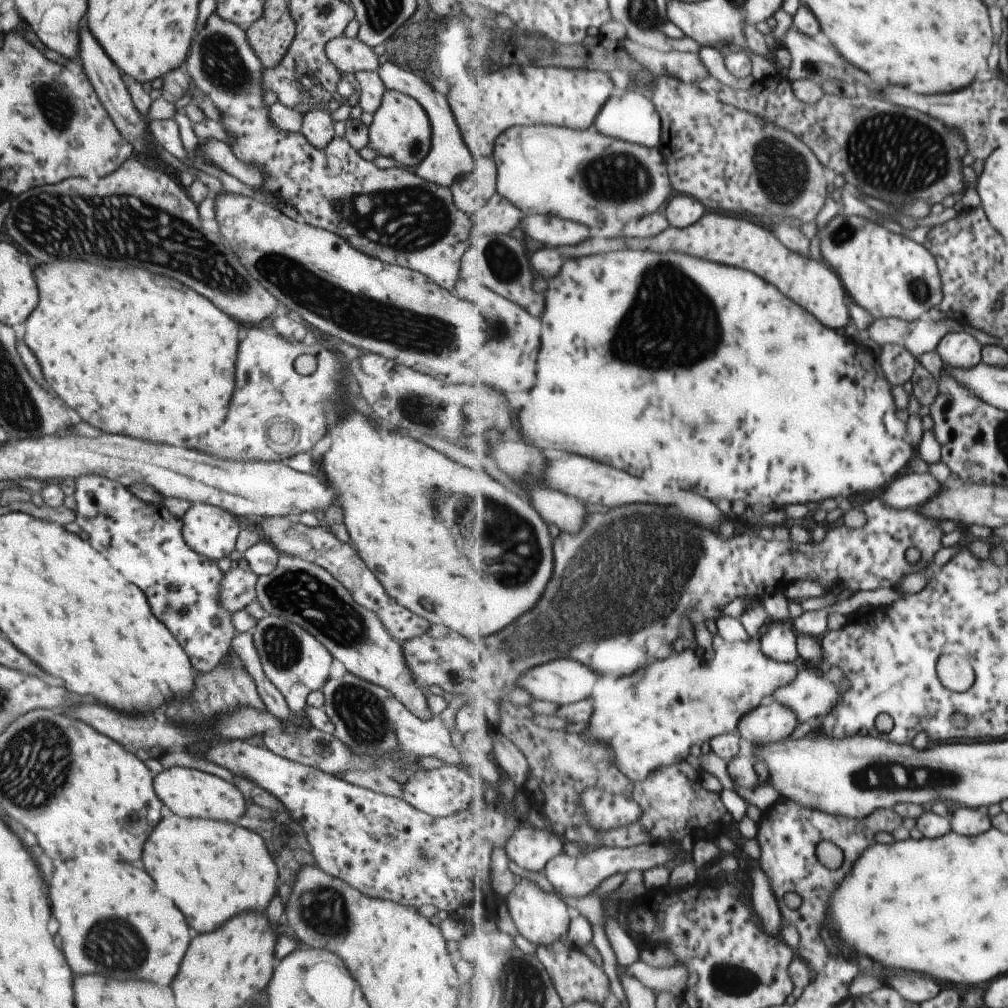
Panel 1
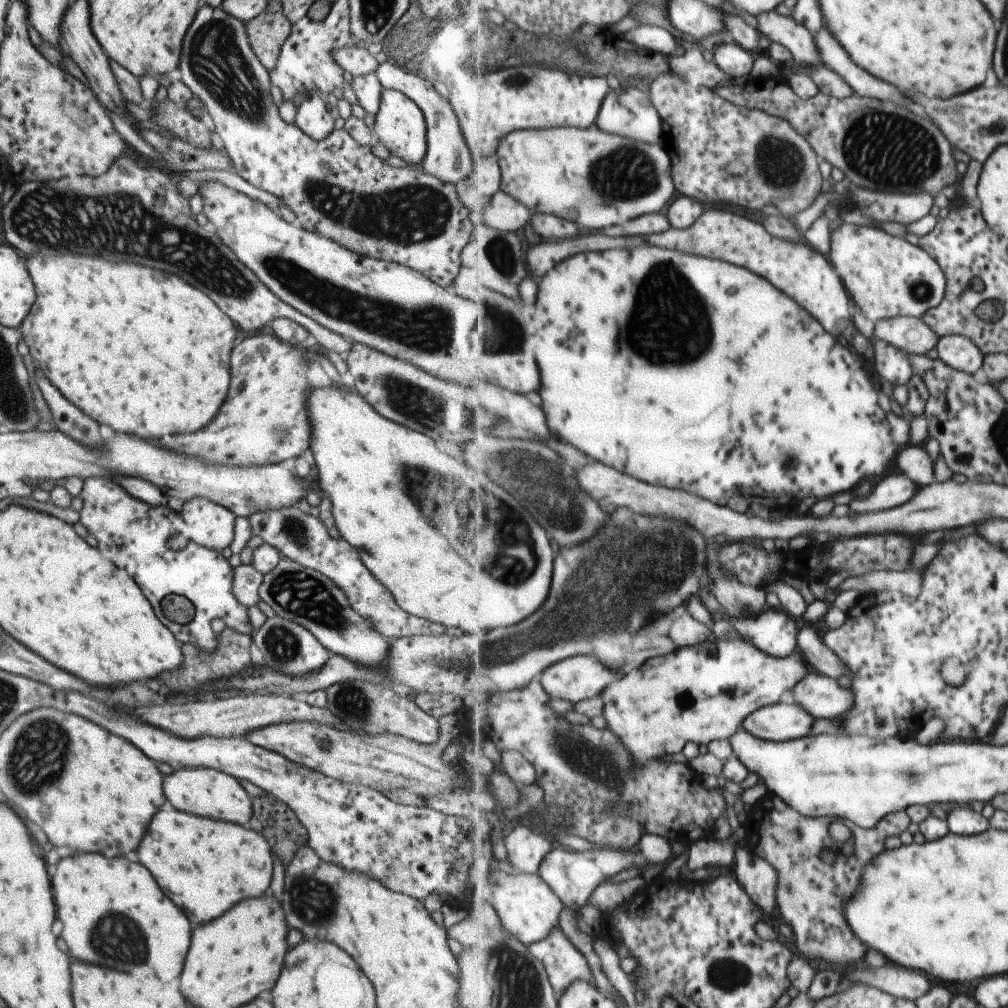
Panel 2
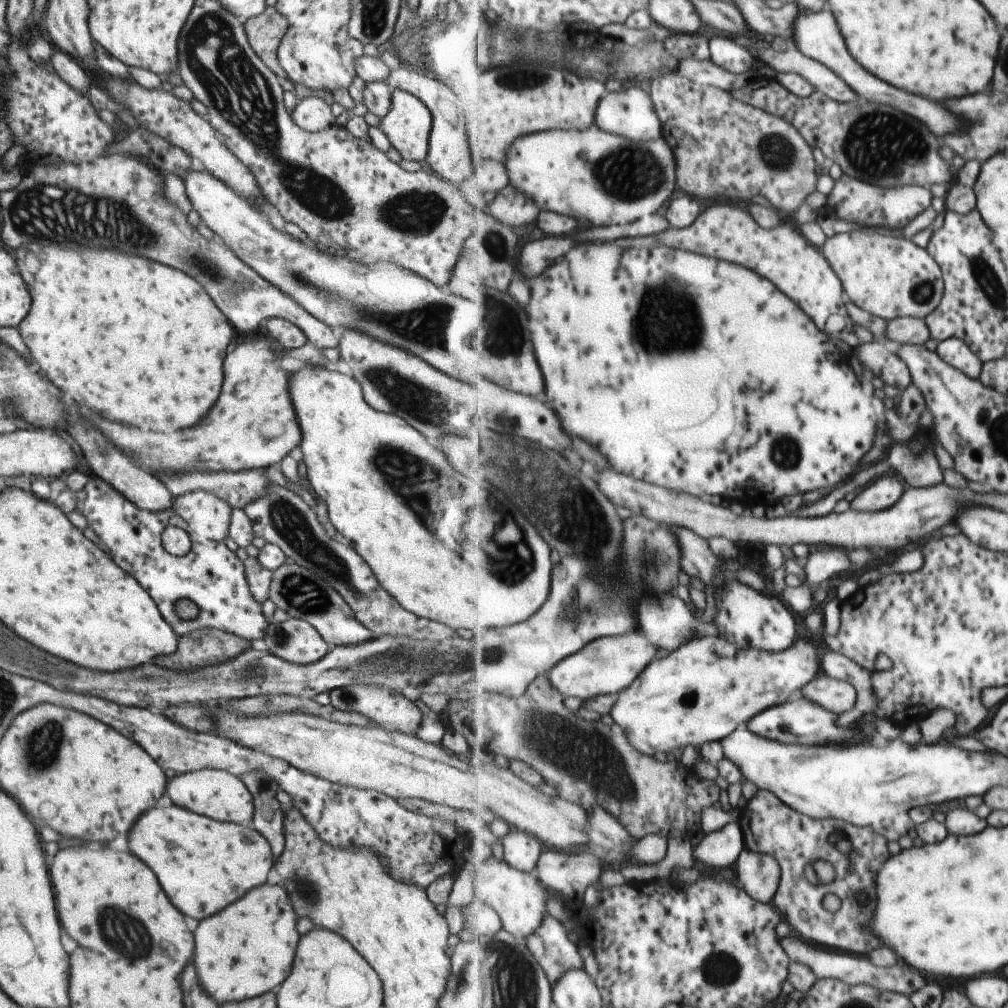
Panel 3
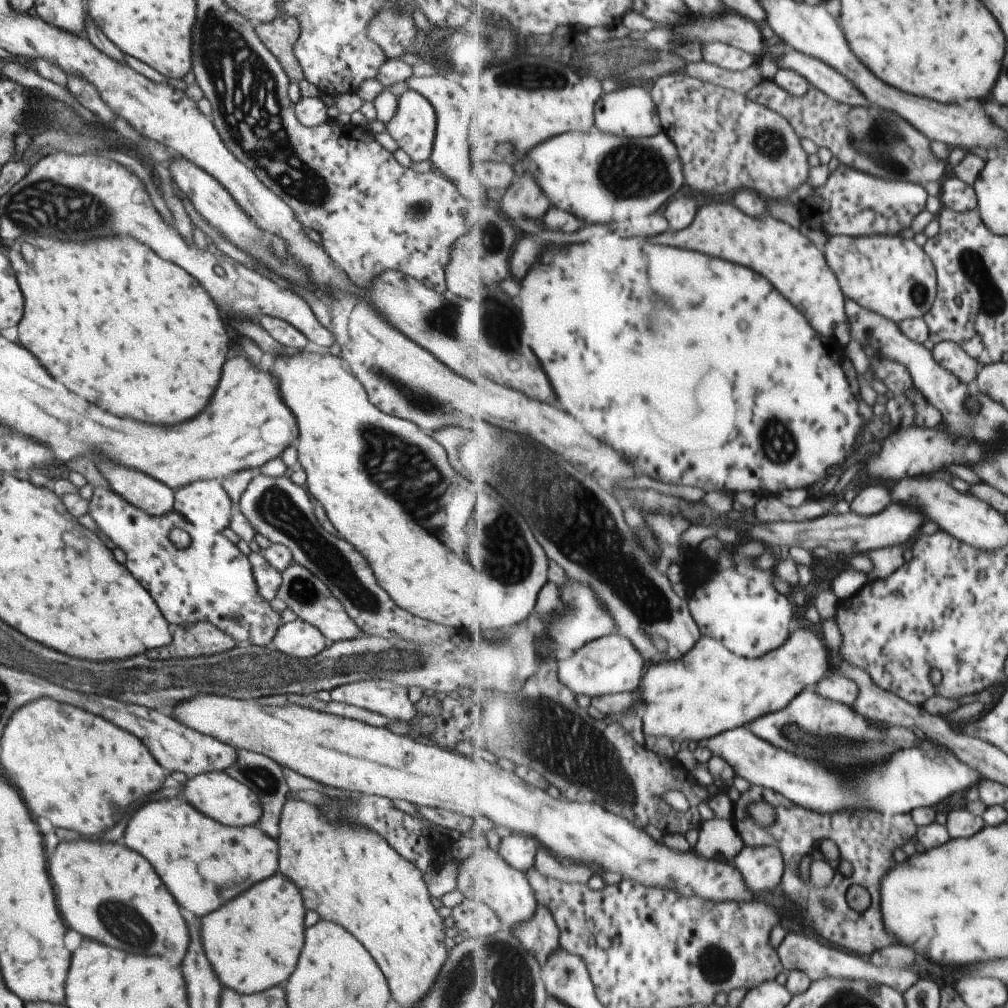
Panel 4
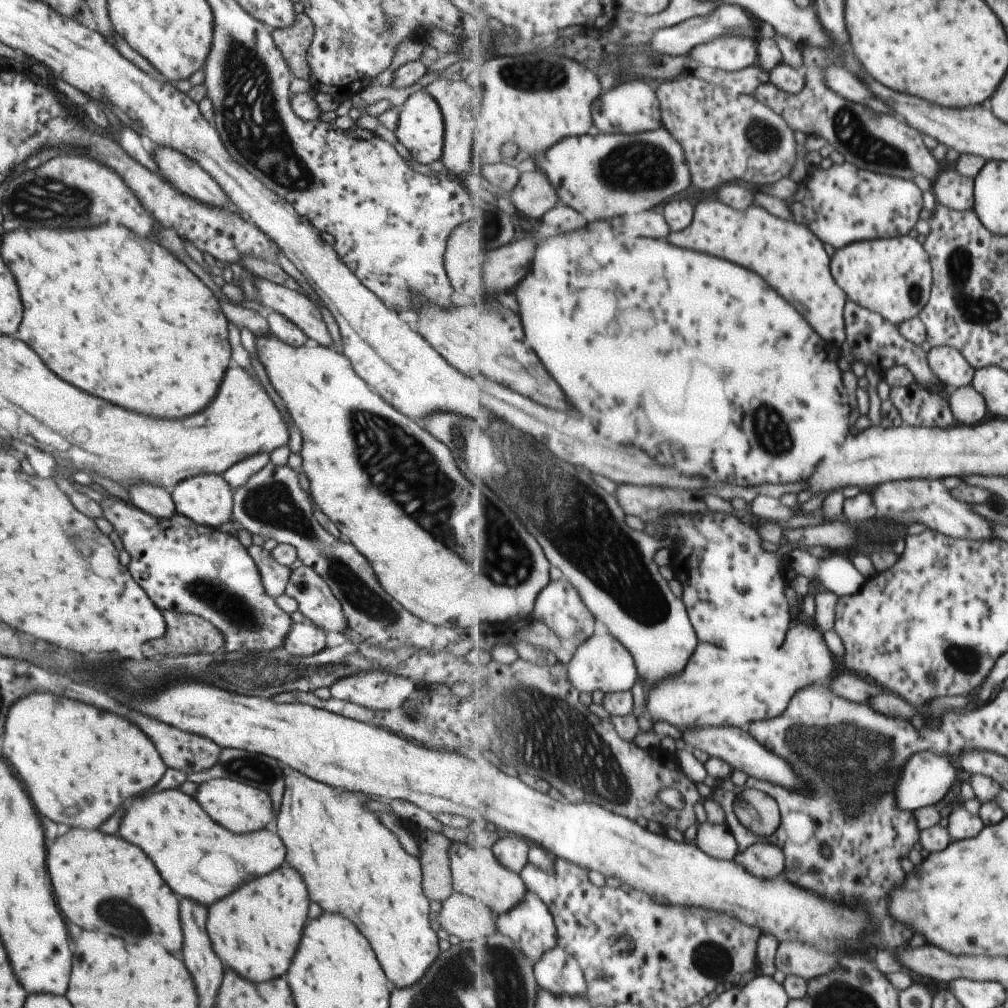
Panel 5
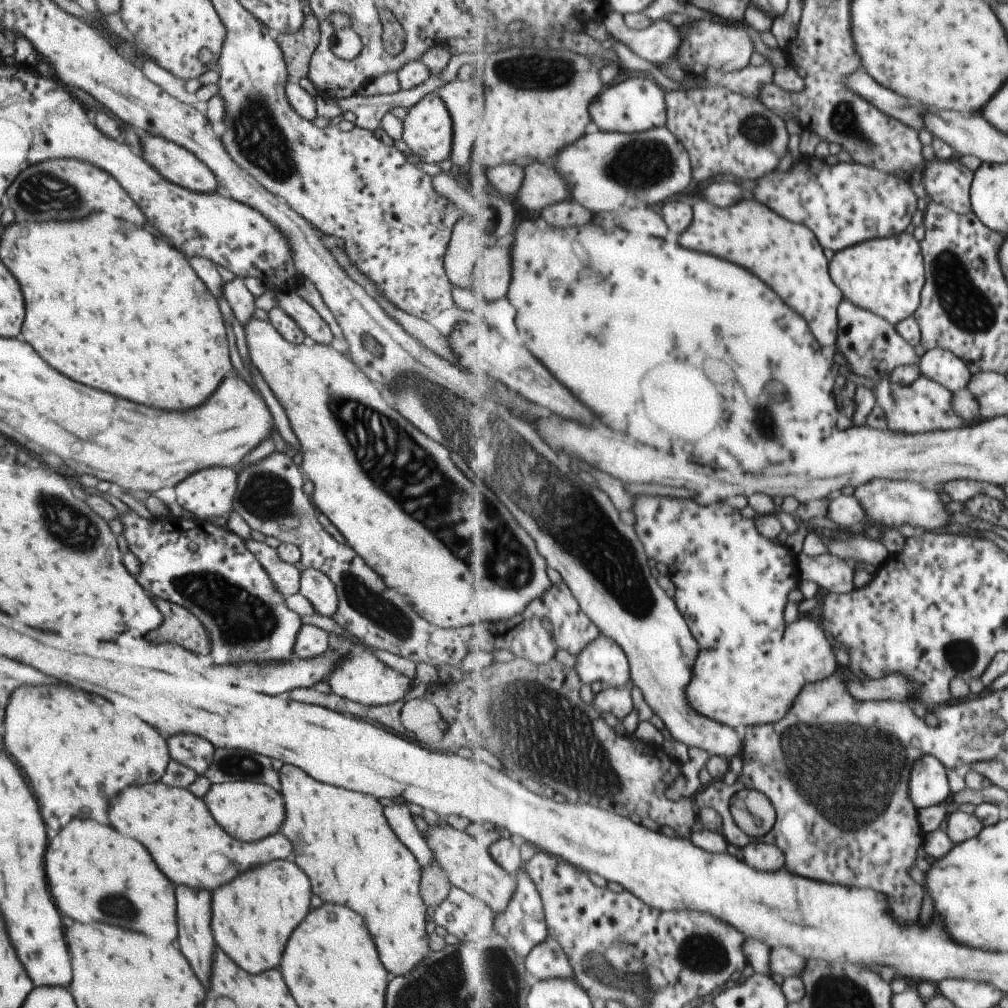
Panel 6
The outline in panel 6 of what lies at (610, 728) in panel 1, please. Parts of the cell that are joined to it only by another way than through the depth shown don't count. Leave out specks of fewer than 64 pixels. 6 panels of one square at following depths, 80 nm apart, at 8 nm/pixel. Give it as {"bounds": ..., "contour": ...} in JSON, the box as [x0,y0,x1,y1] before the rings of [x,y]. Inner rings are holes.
{"bounds":[689,616,839,730],"contour":[[[803,616],[783,630],[783,638],[775,648],[767,652],[757,648],[757,656],[741,650],[741,646],[723,650],[723,640],[721,648],[703,648],[701,640],[697,640],[699,656],[695,660],[693,680],[689,686],[690,705],[702,715],[736,730],[779,722],[787,716],[793,702],[796,703],[797,696],[808,684],[831,678],[837,672],[839,663],[833,641],[821,622]]]}

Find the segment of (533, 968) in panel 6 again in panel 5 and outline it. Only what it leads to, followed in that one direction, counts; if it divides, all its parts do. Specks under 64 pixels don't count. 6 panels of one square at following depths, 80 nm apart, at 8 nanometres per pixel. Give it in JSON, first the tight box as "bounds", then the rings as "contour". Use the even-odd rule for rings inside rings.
{"bounds":[535,944,587,1000],"contour":[[[558,944],[535,964],[535,976],[541,989],[586,1000],[587,981],[581,965]]]}

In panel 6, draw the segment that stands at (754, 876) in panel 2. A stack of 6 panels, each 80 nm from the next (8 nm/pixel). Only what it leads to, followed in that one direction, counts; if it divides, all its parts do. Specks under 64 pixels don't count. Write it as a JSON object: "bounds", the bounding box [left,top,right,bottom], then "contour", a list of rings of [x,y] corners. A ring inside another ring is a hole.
{"bounds":[745,839,786,870],"contour":[[[751,839],[745,846],[745,862],[757,870],[781,870],[785,866],[786,853],[775,843]]]}

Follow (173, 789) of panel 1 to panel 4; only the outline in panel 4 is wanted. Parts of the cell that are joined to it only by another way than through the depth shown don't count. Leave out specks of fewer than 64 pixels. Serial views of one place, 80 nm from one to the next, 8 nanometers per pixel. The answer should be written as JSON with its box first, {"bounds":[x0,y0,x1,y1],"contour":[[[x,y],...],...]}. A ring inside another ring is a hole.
{"bounds":[179,771,262,828],"contour":[[[221,771],[195,775],[183,785],[183,794],[179,796],[185,796],[185,800],[193,808],[203,812],[205,816],[209,816],[225,826],[239,826],[241,828],[253,827],[258,824],[262,813],[259,797],[247,785],[233,780],[226,774],[221,774]]]}

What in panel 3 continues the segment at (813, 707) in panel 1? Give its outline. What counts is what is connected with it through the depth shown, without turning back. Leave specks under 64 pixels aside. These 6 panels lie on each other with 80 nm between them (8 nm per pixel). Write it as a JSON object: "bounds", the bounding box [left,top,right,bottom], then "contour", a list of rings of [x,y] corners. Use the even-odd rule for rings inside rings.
{"bounds":[802,672,859,714],"contour":[[[822,672],[804,686],[802,693],[803,697],[839,714],[859,704],[859,694],[853,684],[843,679],[834,679]]]}

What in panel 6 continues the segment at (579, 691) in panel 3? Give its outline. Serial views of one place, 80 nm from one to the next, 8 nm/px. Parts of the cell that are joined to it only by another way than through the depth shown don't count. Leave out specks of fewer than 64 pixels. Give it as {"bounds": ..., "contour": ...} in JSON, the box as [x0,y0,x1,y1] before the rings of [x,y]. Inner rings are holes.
{"bounds":[575,634,631,688],"contour":[[[603,634],[590,642],[578,655],[575,666],[582,684],[601,682],[604,688],[607,688],[623,686],[627,680],[631,680],[631,666],[623,650],[617,641]]]}

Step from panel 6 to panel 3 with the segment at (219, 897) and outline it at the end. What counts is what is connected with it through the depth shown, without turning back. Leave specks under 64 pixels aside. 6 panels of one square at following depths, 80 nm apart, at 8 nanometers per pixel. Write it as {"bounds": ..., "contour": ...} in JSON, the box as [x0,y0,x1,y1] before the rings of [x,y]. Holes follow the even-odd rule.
{"bounds":[193,884,300,1004],"contour":[[[261,884],[249,890],[245,896],[225,906],[221,912],[201,920],[199,926],[195,928],[193,962],[195,962],[199,984],[205,988],[205,992],[211,994],[211,998],[217,1004],[233,1002],[233,1000],[239,1002],[239,1000],[256,997],[267,990],[275,990],[289,974],[293,954],[300,939],[300,935],[295,930],[295,924],[297,924],[297,916],[289,904],[287,892],[281,886]]]}

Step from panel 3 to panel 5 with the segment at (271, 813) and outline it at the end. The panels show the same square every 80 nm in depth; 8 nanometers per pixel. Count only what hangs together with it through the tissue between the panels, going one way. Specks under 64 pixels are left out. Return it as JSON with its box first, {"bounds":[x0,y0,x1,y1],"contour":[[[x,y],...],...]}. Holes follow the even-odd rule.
{"bounds":[186,750,283,816],"contour":[[[219,750],[219,760],[213,768],[189,773],[186,780],[200,784],[209,779],[229,779],[251,784],[269,794],[274,808],[274,816],[280,807],[283,794],[281,768],[275,760],[243,750]]]}

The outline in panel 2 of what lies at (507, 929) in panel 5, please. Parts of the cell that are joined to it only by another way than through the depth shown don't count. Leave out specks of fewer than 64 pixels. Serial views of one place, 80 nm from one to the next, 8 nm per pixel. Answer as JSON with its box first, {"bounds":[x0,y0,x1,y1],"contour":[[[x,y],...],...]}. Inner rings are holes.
{"bounds":[529,927,593,999],"contour":[[[560,927],[553,929],[548,937],[529,947],[533,956],[545,965],[559,999],[577,979],[593,982],[587,958],[573,946],[573,942],[565,936]]]}

